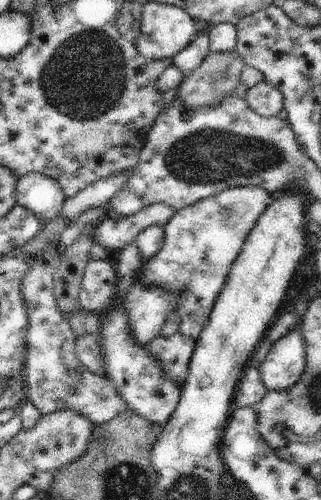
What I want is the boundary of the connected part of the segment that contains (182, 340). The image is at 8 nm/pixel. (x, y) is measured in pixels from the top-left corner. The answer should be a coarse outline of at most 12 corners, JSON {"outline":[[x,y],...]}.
{"outline":[[226,188],[176,211],[137,282],[178,294],[146,350],[178,386],[247,236],[272,204]]}

